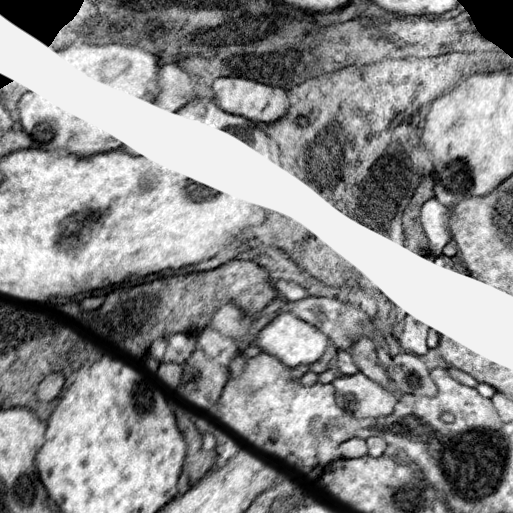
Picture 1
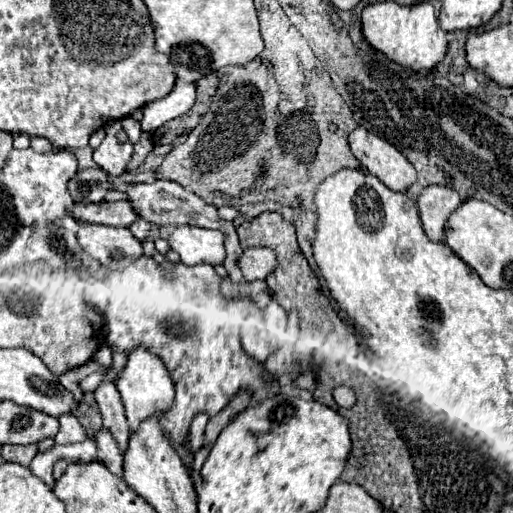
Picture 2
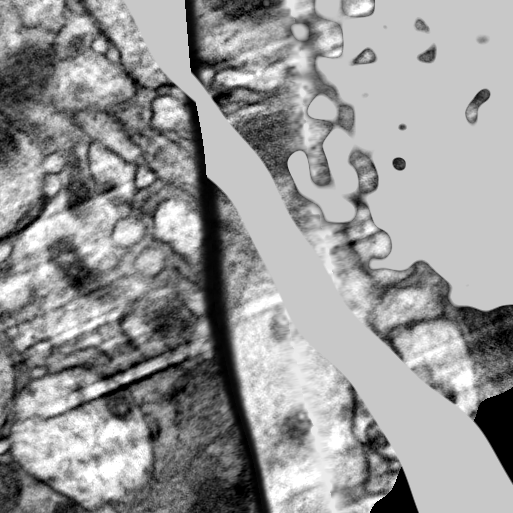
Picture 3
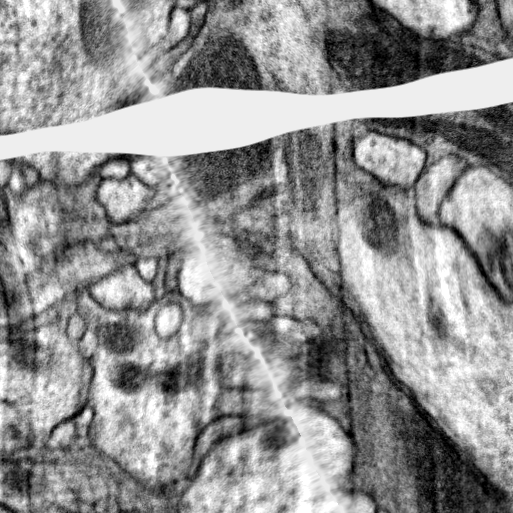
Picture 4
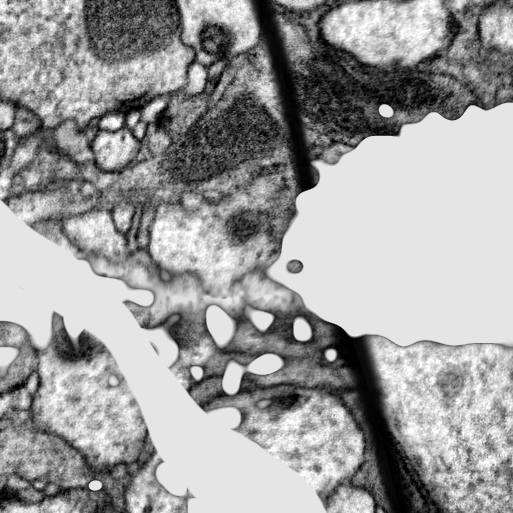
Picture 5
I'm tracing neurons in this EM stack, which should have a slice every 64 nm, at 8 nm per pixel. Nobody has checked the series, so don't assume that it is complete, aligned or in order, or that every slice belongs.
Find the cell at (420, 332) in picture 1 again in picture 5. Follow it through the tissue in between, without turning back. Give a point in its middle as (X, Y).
(112, 152)

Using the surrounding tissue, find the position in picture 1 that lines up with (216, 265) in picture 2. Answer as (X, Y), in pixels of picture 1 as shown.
(258, 349)

